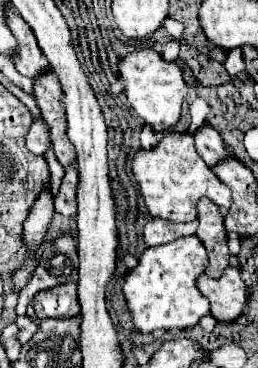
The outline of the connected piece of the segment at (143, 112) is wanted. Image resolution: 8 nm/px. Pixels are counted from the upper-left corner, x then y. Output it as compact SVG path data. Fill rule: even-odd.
M139 49L135 53L129 53L121 65L119 65L119 75L125 77L125 95L135 109L135 113L151 125L157 133L167 131L173 127L179 117L181 117L181 105L189 93L189 85L183 77L183 69L177 63L169 63L163 59L161 53L153 49Z

